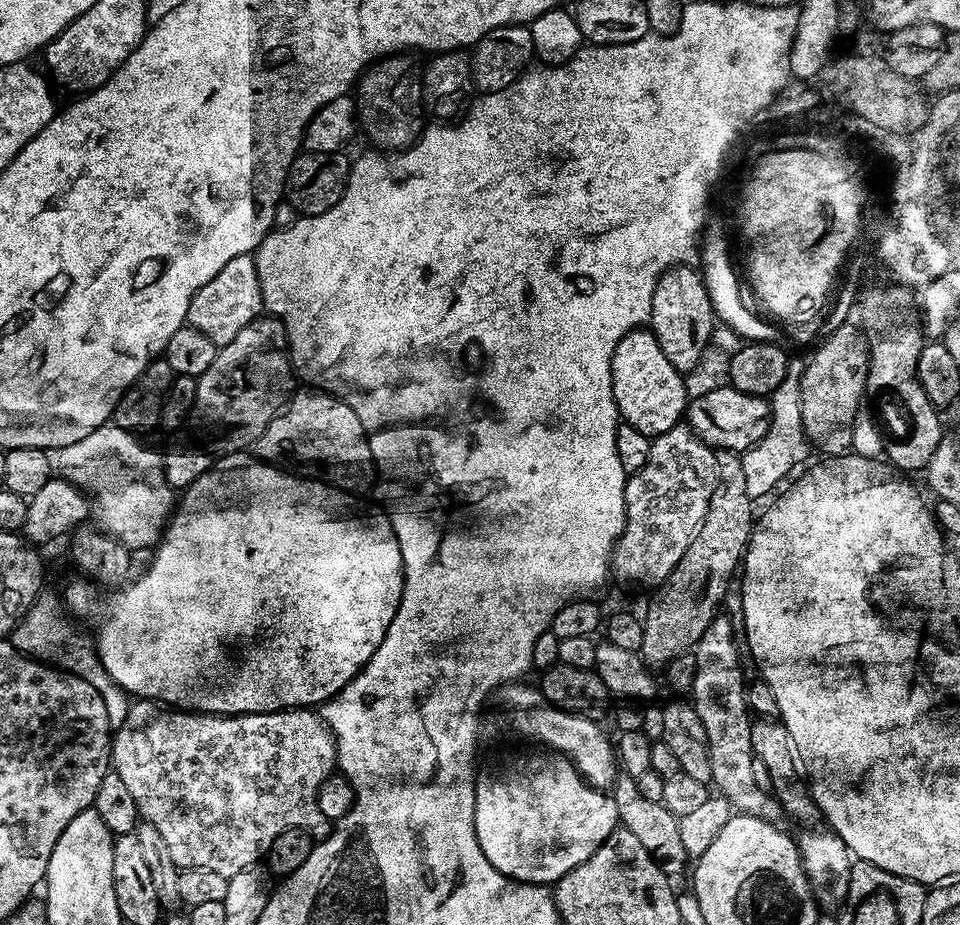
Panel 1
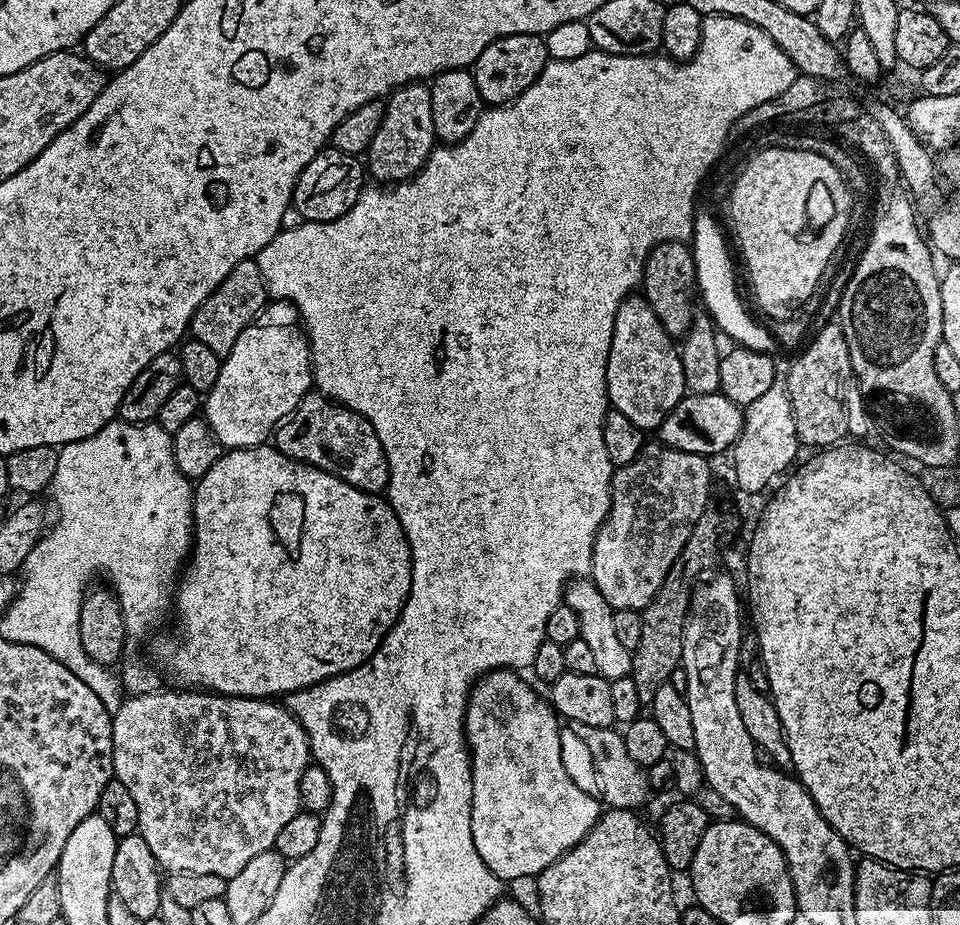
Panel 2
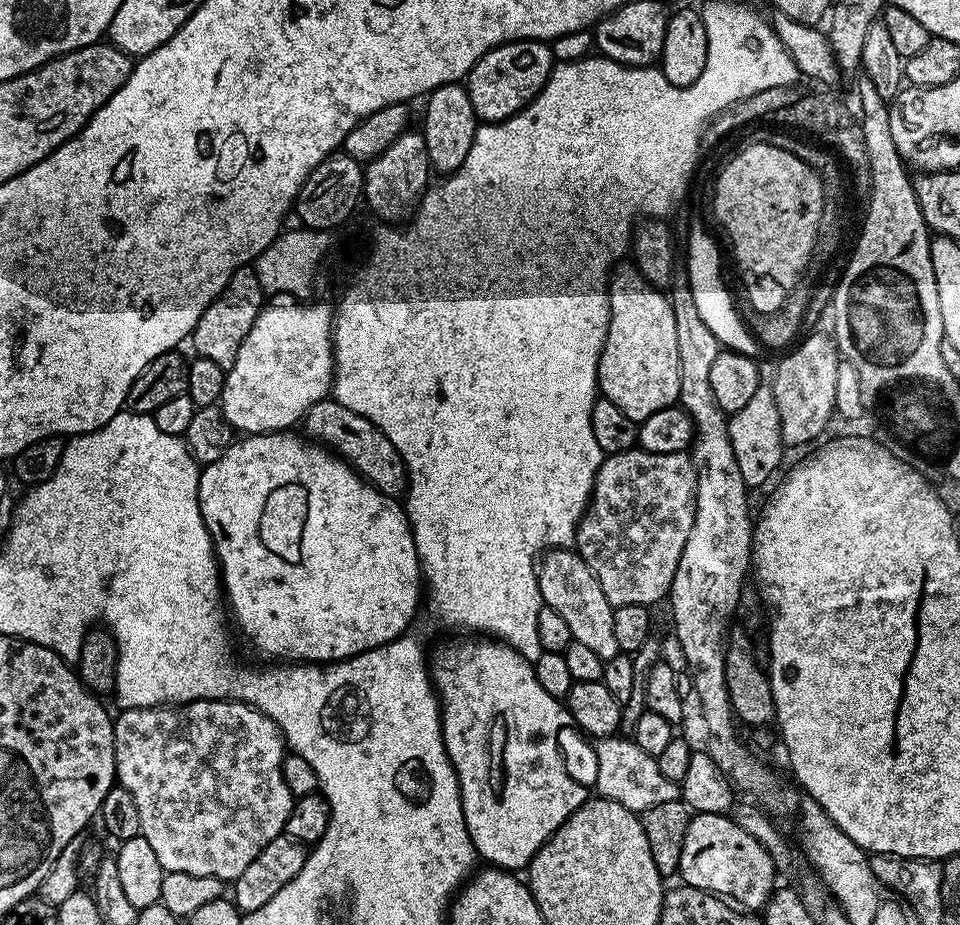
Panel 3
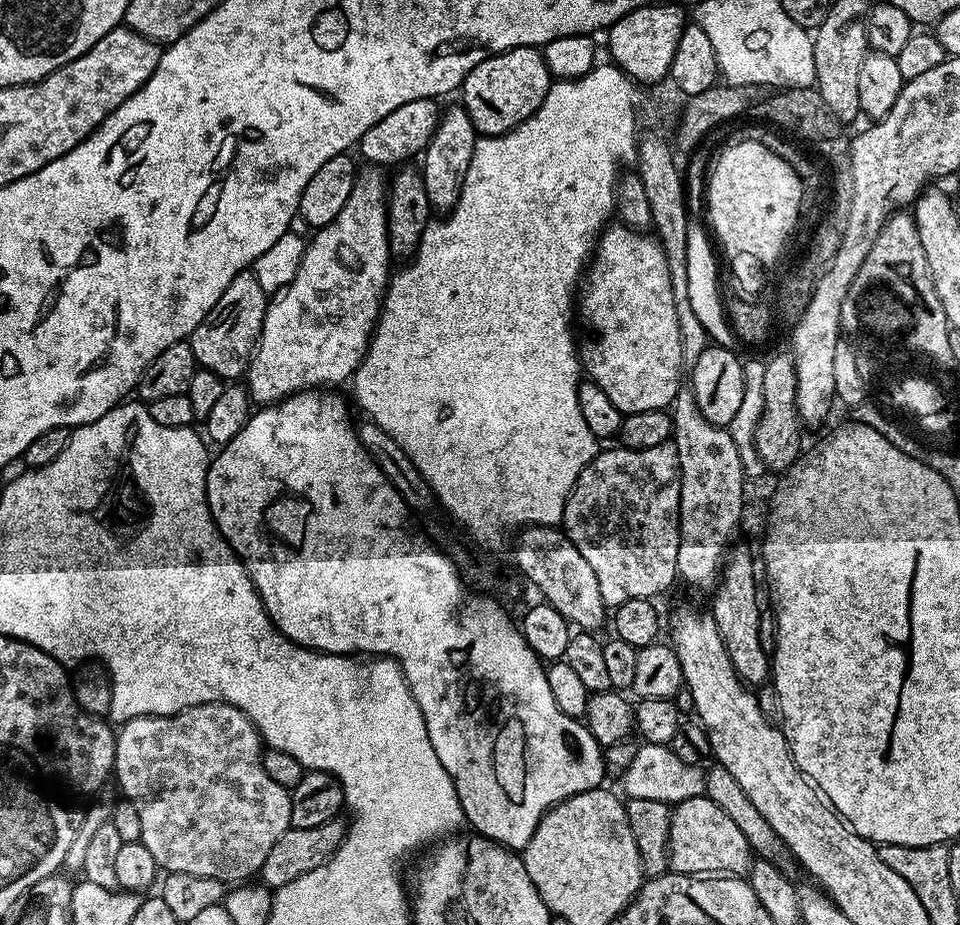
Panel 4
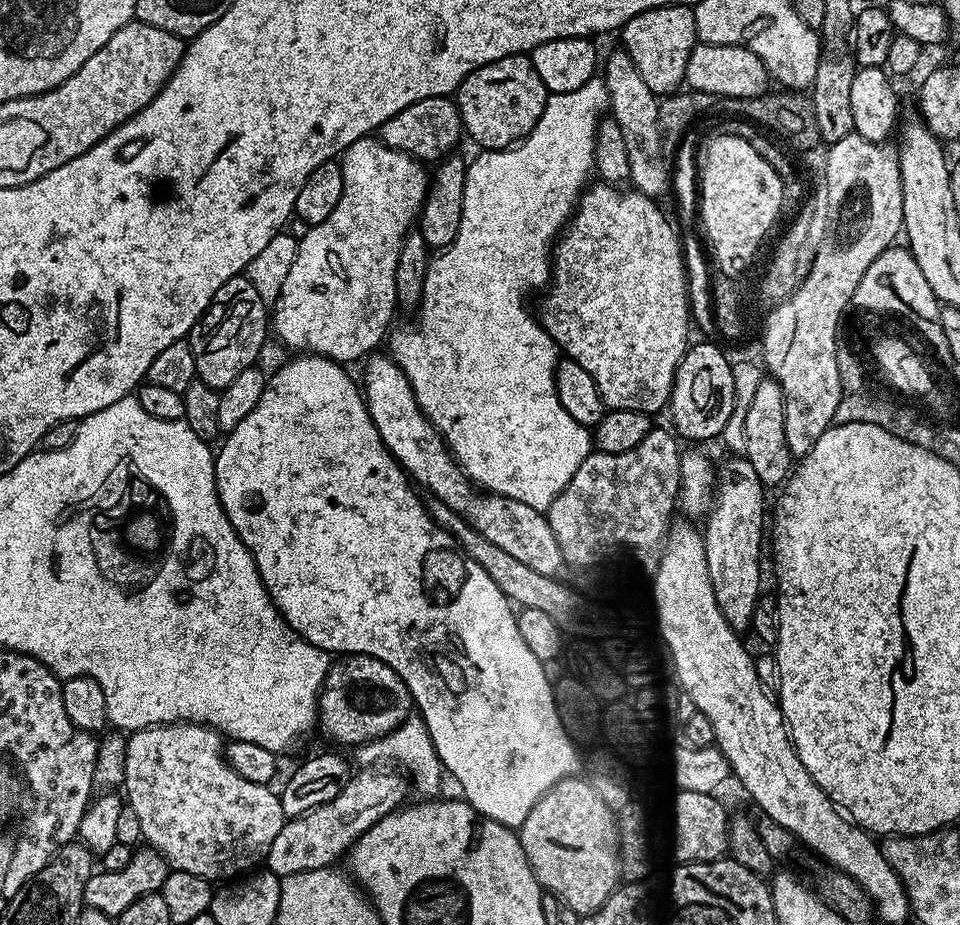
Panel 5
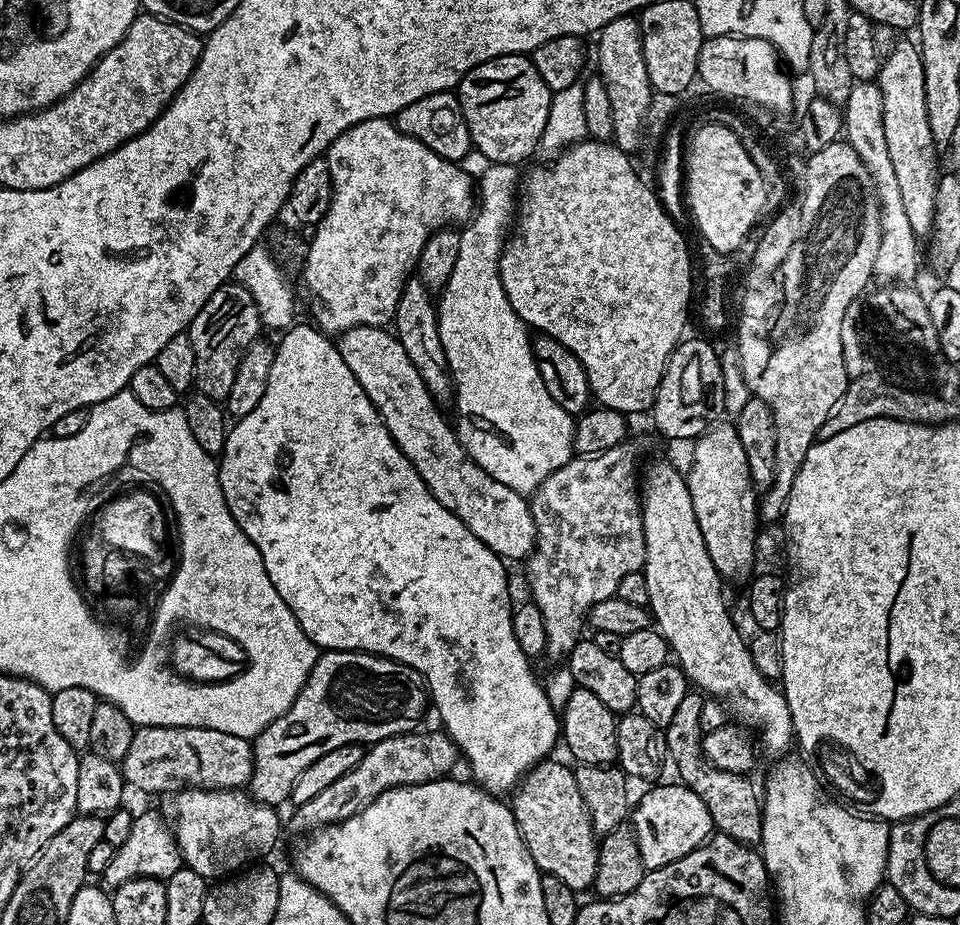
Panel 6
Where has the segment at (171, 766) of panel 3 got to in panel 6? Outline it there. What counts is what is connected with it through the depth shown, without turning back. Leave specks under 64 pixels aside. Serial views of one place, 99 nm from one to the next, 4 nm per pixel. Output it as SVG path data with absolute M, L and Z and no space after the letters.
M182 788L171 797L172 820L176 846L180 849L183 867L202 874L209 882L231 877L249 866L255 865L272 847L280 836L280 816L275 807L254 799L244 790L225 790L223 788Z

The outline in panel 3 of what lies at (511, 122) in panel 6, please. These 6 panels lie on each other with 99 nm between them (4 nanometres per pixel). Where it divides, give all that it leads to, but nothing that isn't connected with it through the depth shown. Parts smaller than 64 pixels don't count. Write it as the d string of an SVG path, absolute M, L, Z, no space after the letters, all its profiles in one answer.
M514 40L492 48L466 77L470 102L477 117L484 122L495 122L521 112L540 93L553 67L553 49L543 40Z

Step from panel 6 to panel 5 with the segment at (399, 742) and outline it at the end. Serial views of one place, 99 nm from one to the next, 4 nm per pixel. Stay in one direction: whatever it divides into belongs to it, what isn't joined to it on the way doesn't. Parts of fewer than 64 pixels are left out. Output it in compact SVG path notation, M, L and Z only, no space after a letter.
M380 770L360 771L352 775L350 782L346 782L338 798L301 816L285 819L282 830L278 830L278 838L274 838L274 846L270 846L268 851L267 871L283 878L335 865L335 860L340 855L341 859L357 838L374 826L376 820L395 812L405 803L403 784L406 784L406 780L403 775L400 777L391 776L388 772L376 772Z

